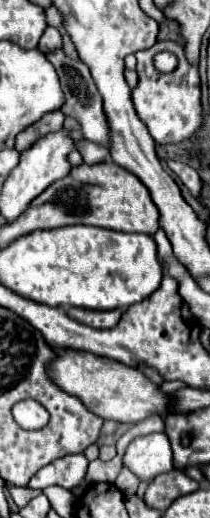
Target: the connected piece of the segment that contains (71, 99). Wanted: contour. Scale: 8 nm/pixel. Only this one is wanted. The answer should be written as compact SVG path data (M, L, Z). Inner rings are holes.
M53 49L53 51L45 53L45 57L51 61L51 65L55 67L57 75L59 75L59 81L61 81L61 91L65 95L65 103L63 103L61 111L69 117L75 117L81 123L81 131L83 131L85 139L89 139L93 143L99 143L99 145L109 145L109 135L107 135L109 131L107 131L107 121L105 121L105 115L103 115L103 105L101 105L97 87L91 79L91 73L89 73L87 65L83 61L69 59L63 53L63 49Z

